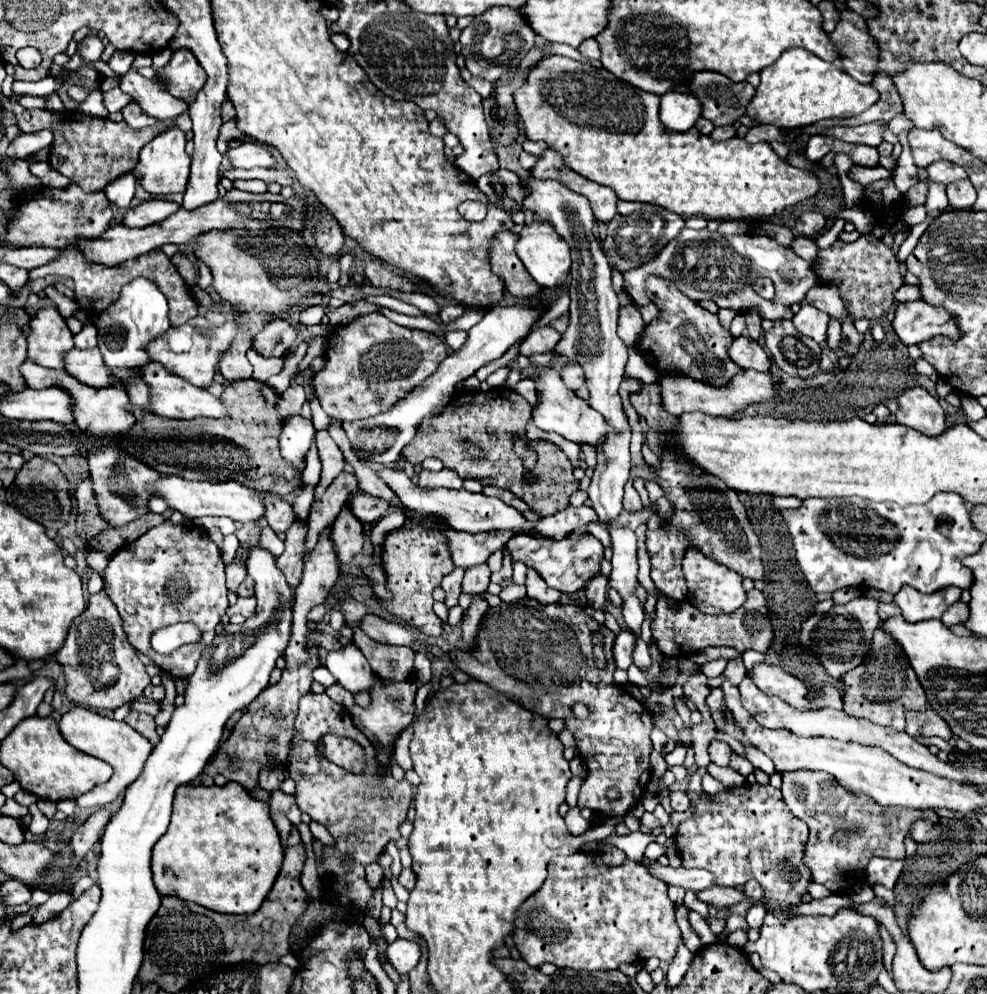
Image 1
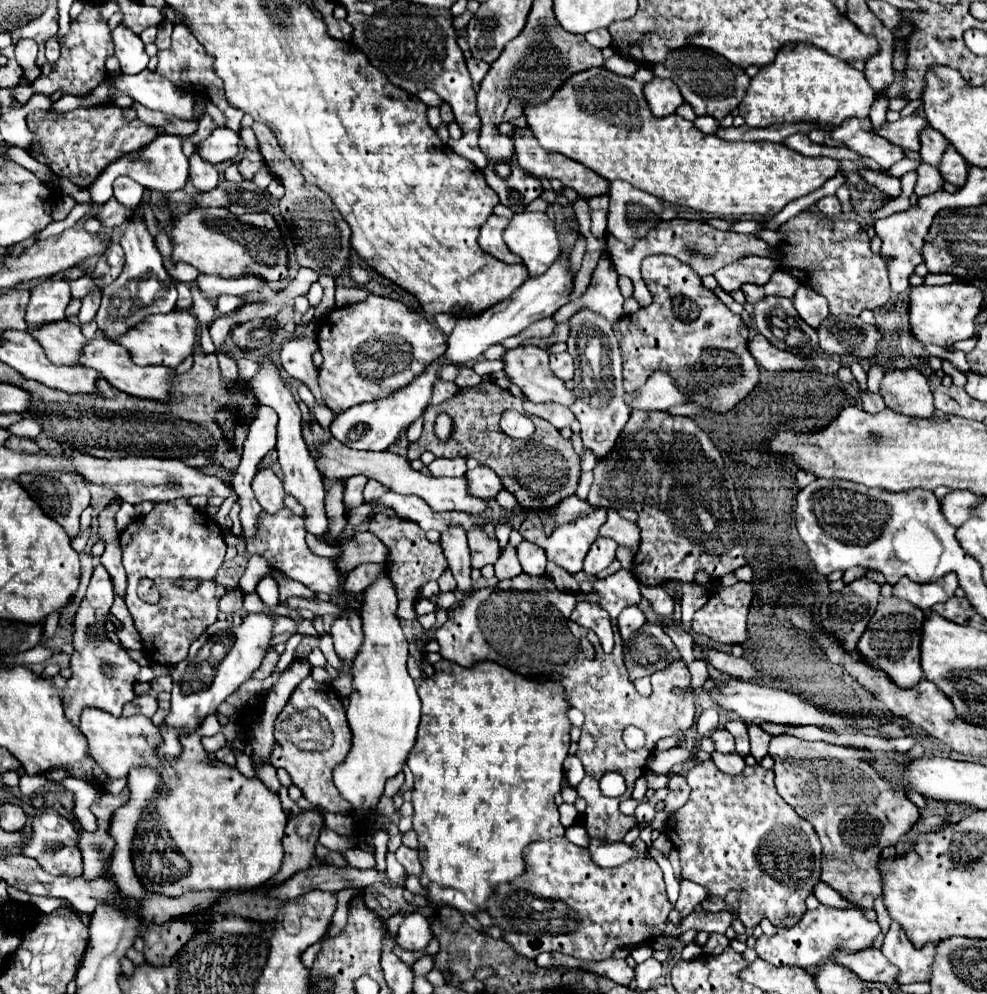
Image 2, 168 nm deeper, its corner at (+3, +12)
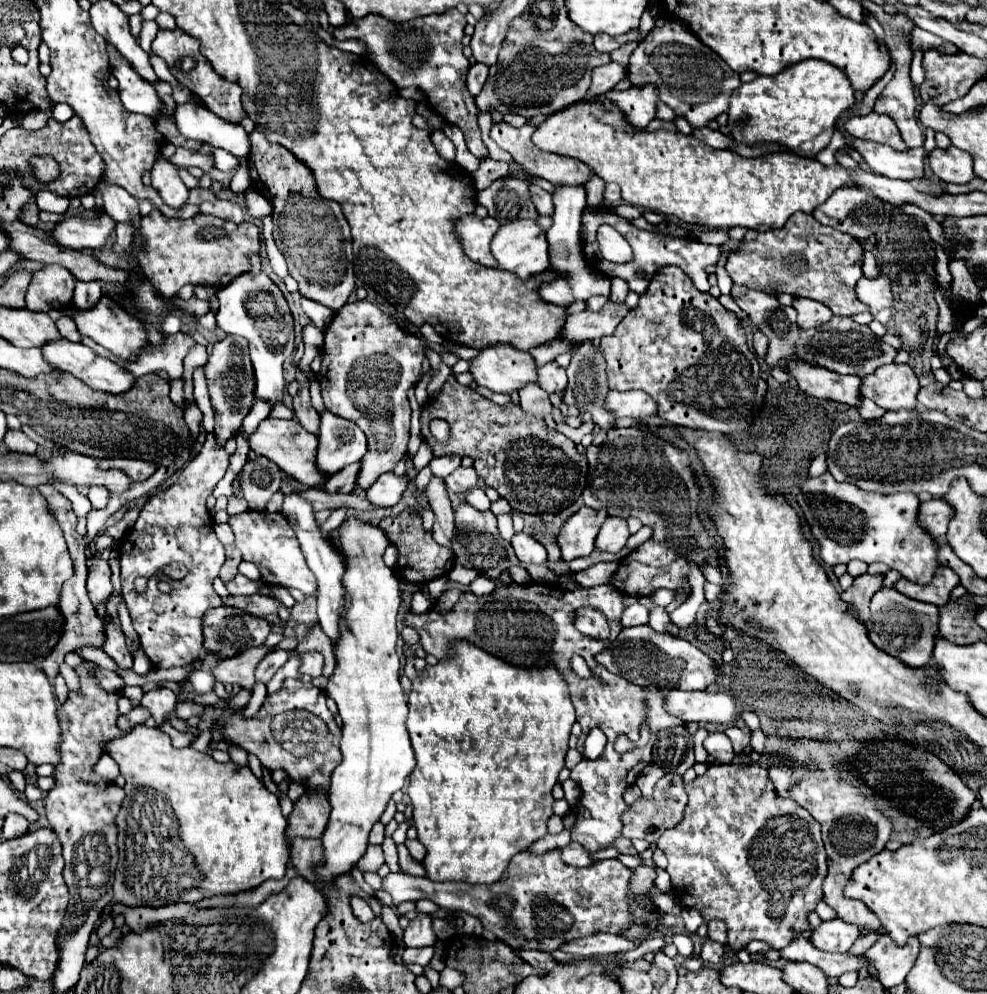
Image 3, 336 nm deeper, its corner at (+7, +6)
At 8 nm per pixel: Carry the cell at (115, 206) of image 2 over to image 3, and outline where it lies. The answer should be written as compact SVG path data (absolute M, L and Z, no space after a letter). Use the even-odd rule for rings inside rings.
M101 214L97 218L75 218L67 216L49 232L57 246L65 246L71 250L85 250L85 248L99 248L109 238L115 222Z

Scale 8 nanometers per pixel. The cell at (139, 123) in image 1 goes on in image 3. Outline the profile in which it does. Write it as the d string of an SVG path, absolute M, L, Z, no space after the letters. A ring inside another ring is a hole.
M161 114L161 118L155 120L155 126L157 126L157 130L161 130L163 138L169 140L171 144L175 144L175 146L183 146L183 148L187 148L187 150L199 150L199 146L201 146L199 142L185 138L185 136L177 130L175 122L173 122L167 114Z

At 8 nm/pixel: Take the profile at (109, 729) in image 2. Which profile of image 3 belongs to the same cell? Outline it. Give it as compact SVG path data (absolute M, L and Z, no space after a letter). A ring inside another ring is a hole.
M135 726L129 734L123 734L121 738L115 738L115 742L109 742L107 754L119 764L121 776L125 778L125 802L115 818L115 826L119 832L117 848L119 848L119 866L115 870L115 882L113 882L113 902L121 902L125 906L165 906L165 904L177 904L177 902L199 902L211 896L219 894L239 894L245 890L253 890L259 884L263 884L269 878L283 878L285 868L289 862L289 846L285 840L285 828L287 820L281 814L279 798L277 794L269 792L263 782L251 772L249 766L239 766L235 762L215 762L211 754L197 752L195 748L173 748L169 736L161 732L159 728L147 728L147 726Z

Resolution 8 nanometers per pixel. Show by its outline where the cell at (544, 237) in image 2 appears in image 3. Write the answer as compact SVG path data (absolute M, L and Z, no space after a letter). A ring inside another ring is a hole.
M513 220L509 224L503 224L491 240L491 254L499 262L501 270L507 270L523 280L531 278L535 274L541 274L549 268L549 252L547 252L545 232L533 220Z

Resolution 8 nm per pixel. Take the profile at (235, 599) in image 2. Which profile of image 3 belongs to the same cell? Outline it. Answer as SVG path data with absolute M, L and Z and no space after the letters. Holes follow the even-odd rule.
M231 606L209 608L203 616L203 648L221 658L241 654L251 646L259 646L269 636L263 618L255 618Z

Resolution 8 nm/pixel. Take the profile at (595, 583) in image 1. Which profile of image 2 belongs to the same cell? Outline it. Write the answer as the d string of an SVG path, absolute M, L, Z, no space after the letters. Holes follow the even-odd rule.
M597 538L593 542L593 546L589 548L587 556L585 556L585 564L583 564L583 572L585 574L599 574L601 570L605 570L613 560L615 560L615 550L619 544L615 544L611 538Z

